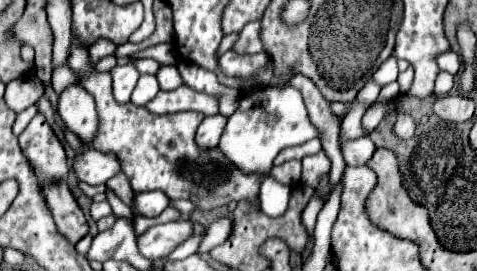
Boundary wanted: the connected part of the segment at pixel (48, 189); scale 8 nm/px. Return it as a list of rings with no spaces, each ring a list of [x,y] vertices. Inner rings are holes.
[[[51,182],[43,188],[43,192],[45,192],[47,206],[51,208],[53,220],[57,224],[57,230],[61,230],[61,234],[71,244],[77,244],[89,232],[89,226],[87,226],[87,220],[79,208],[79,204],[75,202],[73,194],[69,192],[67,184]]]

